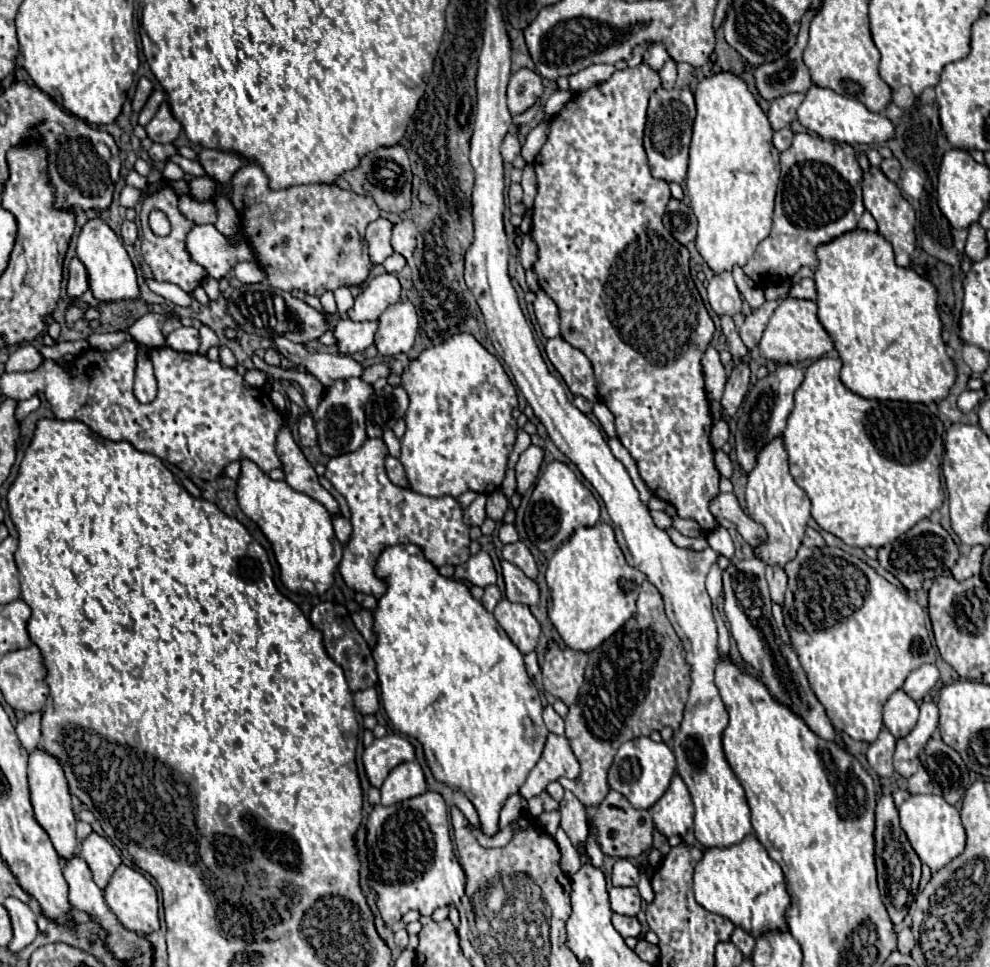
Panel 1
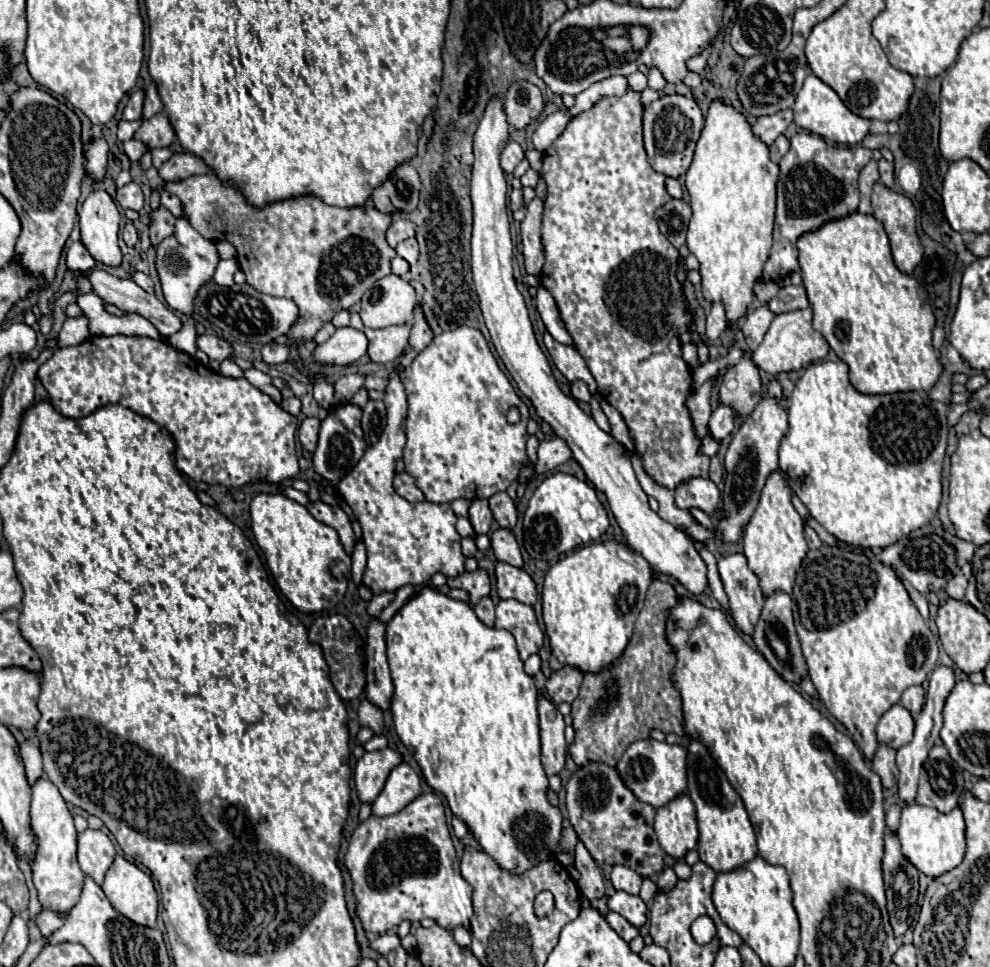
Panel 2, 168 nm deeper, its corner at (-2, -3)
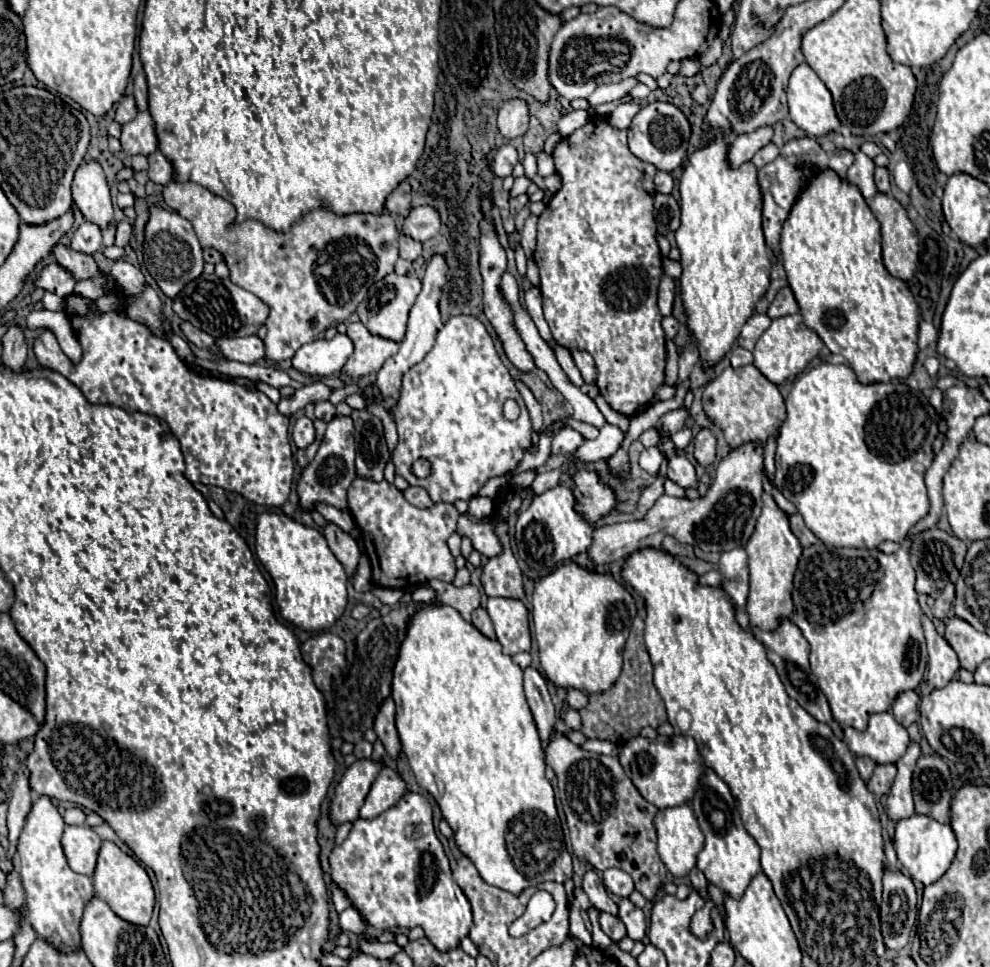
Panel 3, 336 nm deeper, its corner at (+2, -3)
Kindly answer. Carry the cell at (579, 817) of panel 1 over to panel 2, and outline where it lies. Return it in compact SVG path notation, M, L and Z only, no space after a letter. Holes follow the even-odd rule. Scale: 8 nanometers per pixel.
M578 841L574 847L574 859L576 859L576 869L582 875L578 881L578 889L580 889L582 897L586 897L588 901L602 897L604 895L602 871L596 865L596 861L592 859L592 855L588 853L588 849L582 845L582 841Z

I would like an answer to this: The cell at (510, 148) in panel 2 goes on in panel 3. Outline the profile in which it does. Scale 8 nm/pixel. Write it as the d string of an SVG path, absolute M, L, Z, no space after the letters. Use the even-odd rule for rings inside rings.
M502 145L500 149L496 149L494 161L492 161L492 171L496 177L504 179L508 175L512 175L514 165L518 163L518 153L512 145Z

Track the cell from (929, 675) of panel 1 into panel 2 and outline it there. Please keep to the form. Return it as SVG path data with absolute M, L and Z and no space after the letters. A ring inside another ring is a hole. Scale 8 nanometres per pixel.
M912 685L902 693L902 705L916 715L920 711L920 707L924 705L924 687L922 685Z

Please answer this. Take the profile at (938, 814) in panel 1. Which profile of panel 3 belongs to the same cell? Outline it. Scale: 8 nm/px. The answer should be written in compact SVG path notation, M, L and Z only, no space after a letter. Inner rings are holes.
M914 813L912 817L896 823L894 847L898 853L898 861L908 869L910 877L920 881L922 885L932 885L950 867L950 863L956 855L958 843L956 843L956 837L954 837L954 831L950 825L942 825L942 823L936 823L936 819L932 819L932 817Z

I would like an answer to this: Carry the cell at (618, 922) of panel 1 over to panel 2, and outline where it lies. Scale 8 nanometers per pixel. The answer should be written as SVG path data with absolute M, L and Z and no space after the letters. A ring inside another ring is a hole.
M608 913L606 915L606 921L608 921L608 925L624 939L624 941L632 941L634 937L638 937L640 933L638 933L638 929L636 927L632 927L632 923L628 923L622 915L616 915L616 913Z

